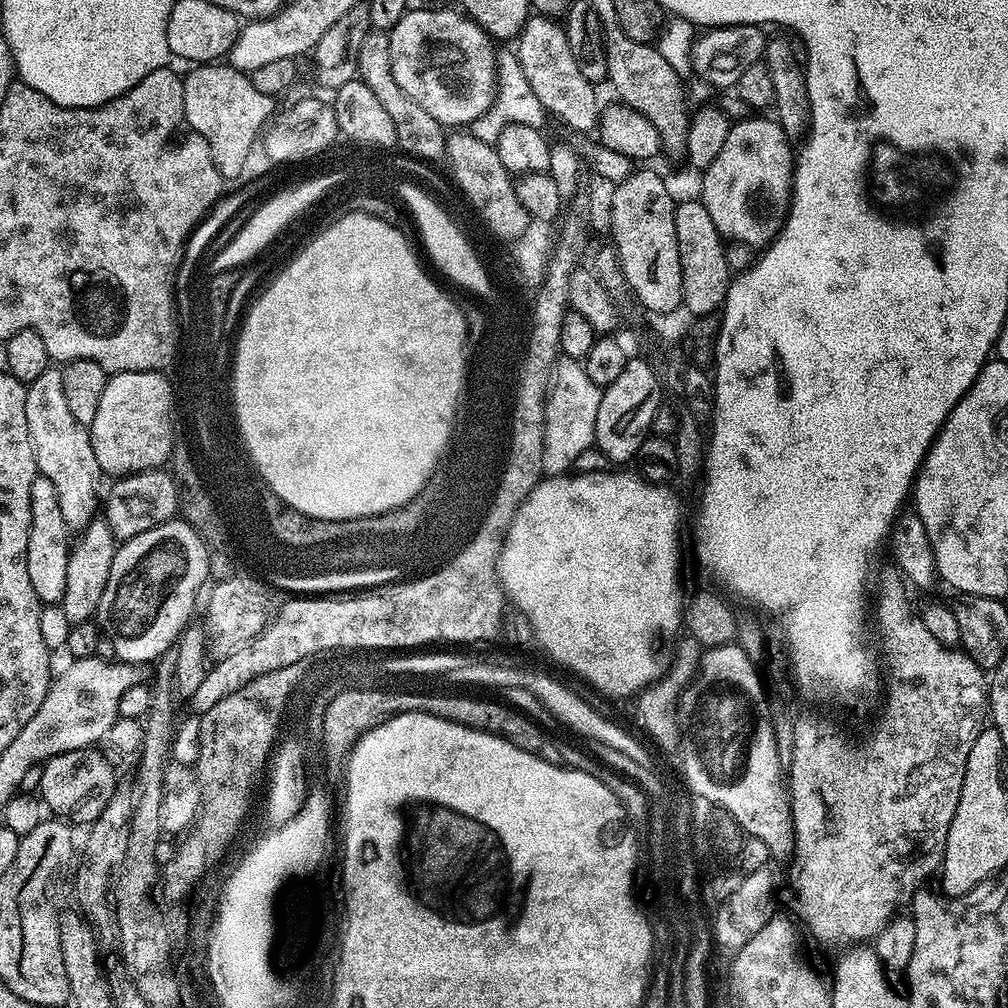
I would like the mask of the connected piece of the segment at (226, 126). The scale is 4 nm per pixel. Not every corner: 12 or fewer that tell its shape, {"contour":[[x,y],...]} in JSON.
{"contour":[[220,62],[183,77],[186,118],[229,180],[273,97]]}

